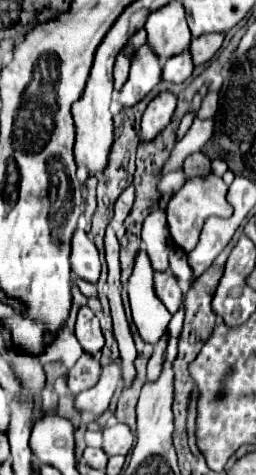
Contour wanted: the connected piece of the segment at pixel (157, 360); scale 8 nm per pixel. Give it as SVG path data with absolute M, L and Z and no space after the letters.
M164 335L164 339L158 345L154 345L154 353L152 353L150 361L148 361L148 381L156 381L158 379L160 371L162 371L164 349L166 349L166 335Z

